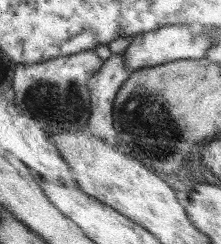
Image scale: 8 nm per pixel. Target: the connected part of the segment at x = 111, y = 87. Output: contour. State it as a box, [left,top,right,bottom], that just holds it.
[86,53,133,142]

